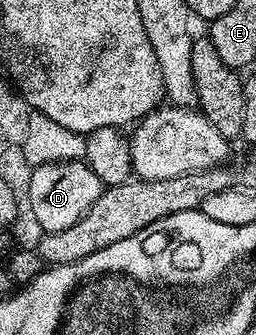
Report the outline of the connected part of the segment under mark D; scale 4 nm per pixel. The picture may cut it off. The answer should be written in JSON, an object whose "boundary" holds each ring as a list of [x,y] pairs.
{"boundary":[[[83,160],[59,161],[40,165],[30,174],[30,213],[42,233],[56,233],[72,227],[100,199],[104,188],[90,166]]]}

